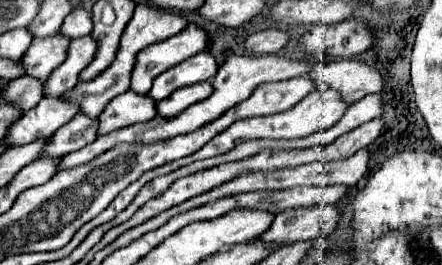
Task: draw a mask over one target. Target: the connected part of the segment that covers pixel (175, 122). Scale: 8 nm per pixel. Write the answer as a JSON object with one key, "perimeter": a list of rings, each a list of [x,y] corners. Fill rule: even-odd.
{"perimeter":[[[264,53],[264,55],[232,55],[218,69],[218,73],[214,77],[214,93],[208,99],[190,105],[188,109],[184,109],[176,117],[164,119],[162,115],[158,115],[158,117],[150,119],[148,123],[136,123],[132,127],[124,127],[124,131],[112,131],[112,135],[98,135],[94,143],[82,147],[80,151],[72,151],[72,153],[64,155],[62,163],[60,163],[60,169],[68,169],[68,167],[74,167],[74,165],[88,163],[90,159],[94,159],[96,155],[108,151],[116,143],[156,143],[156,141],[164,141],[164,139],[170,139],[170,137],[176,137],[176,135],[182,135],[182,133],[196,131],[198,127],[210,123],[212,119],[218,119],[230,107],[234,107],[234,105],[242,103],[244,99],[248,99],[250,93],[258,85],[268,83],[268,81],[284,81],[284,79],[292,79],[292,77],[302,77],[302,75],[308,75],[308,71],[312,71],[312,63],[308,63],[304,59],[290,59],[290,57],[282,57],[282,55],[274,55],[274,53]]]}

